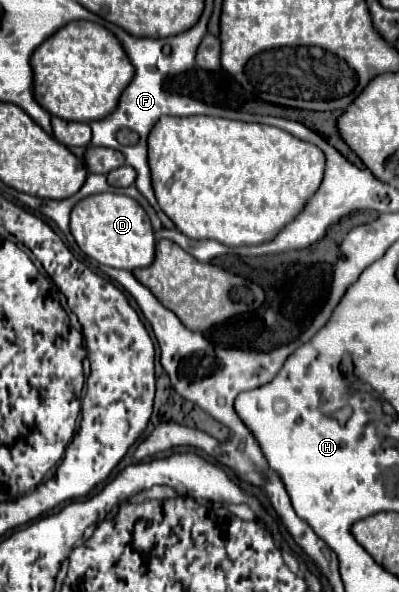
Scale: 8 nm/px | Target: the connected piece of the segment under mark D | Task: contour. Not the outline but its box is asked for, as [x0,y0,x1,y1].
[71,193,155,271]

